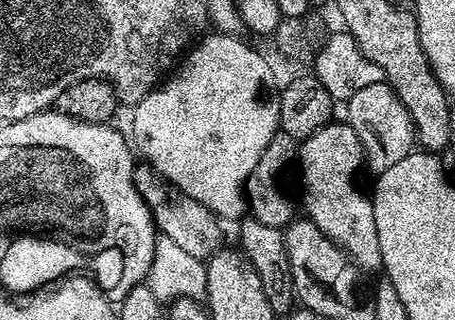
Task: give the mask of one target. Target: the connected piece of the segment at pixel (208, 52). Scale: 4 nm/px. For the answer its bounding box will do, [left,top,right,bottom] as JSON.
[131,31,279,222]

